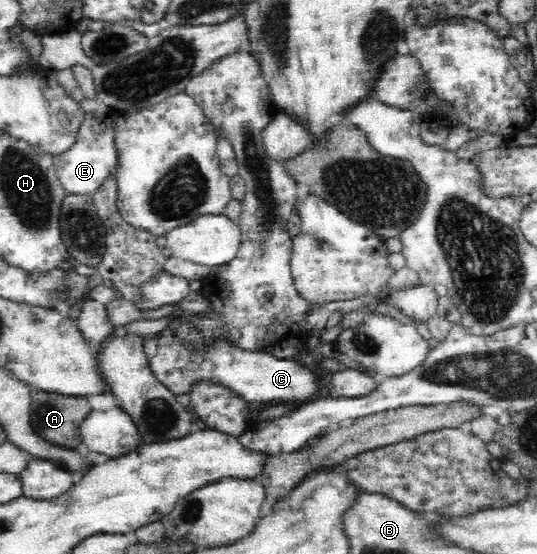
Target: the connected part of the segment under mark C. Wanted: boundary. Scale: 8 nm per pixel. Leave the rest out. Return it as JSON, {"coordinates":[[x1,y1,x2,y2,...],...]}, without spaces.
{"coordinates":[[166,328,157,339,146,339,146,353,150,365,160,383,171,389,176,395,188,393,192,381,196,377,213,379,245,397,248,401,270,403,270,401,288,401,298,405,308,403,312,399,322,397,323,377,316,369,302,365,298,359,274,357,268,352,244,352,234,347,218,347,210,349,205,356,190,354,182,342,172,339,172,332]]}

